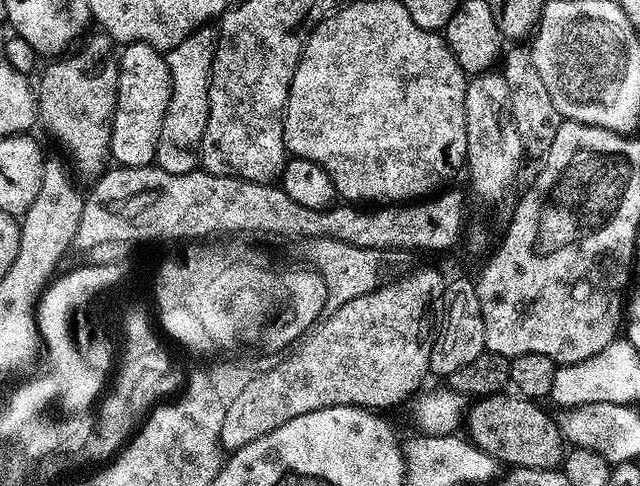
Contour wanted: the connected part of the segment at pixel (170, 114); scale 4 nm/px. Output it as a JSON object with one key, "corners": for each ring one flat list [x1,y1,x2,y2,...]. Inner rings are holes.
{"corners":[[207,26,188,34,180,46,165,53,170,71,170,101,160,126,156,164,168,170,168,174,193,172,199,167,202,139,210,113,210,75,217,45,218,28]]}

